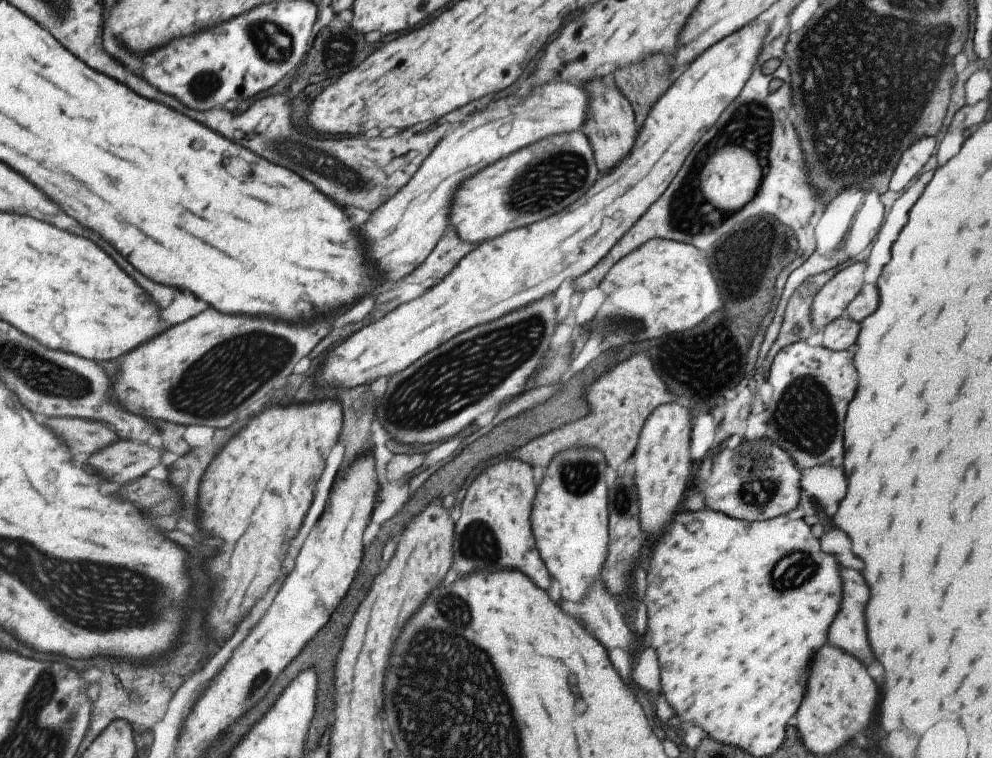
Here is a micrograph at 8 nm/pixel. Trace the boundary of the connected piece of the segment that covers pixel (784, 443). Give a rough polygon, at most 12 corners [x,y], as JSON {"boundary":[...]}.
{"boundary":[[775,353],[763,438],[799,471],[839,466],[851,354]]}

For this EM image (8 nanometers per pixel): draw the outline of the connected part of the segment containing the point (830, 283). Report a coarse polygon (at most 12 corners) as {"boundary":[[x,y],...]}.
{"boundary":[[863,263],[836,272],[812,298],[810,326],[843,316],[861,288]]}

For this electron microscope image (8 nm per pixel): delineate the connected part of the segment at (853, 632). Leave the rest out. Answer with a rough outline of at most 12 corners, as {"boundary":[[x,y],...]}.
{"boundary":[[839,568],[843,602],[827,642],[863,664],[873,660],[865,638],[867,586]]}

